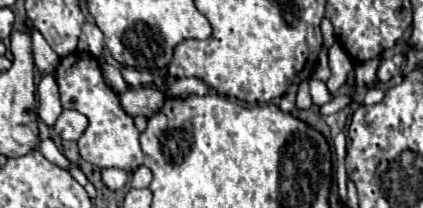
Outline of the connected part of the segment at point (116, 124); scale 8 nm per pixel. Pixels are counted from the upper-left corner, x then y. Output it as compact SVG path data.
M72 52L64 58L60 58L54 76L56 76L58 88L60 88L62 106L70 108L70 110L78 110L80 114L84 114L88 118L88 128L84 130L84 134L78 140L80 156L98 168L120 168L120 170L126 170L128 174L132 174L142 164L142 150L140 150L140 142L138 142L140 132L134 126L134 118L130 114L126 114L126 110L122 110L120 96L108 86L98 60L88 52Z

